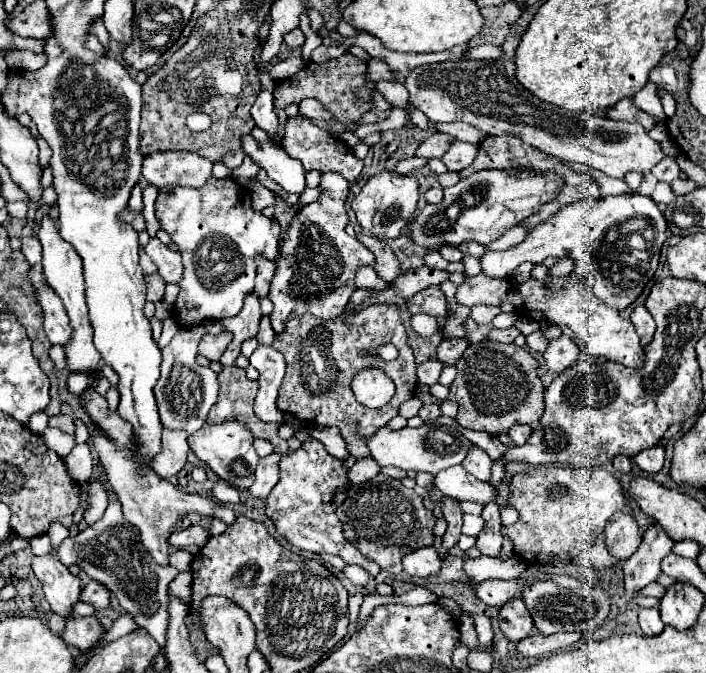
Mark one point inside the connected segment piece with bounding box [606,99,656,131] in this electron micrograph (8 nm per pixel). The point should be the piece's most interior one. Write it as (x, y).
(625, 110)

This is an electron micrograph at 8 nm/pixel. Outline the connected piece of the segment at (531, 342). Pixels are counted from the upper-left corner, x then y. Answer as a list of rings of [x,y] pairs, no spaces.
[[[536,331],[536,333],[532,333],[532,335],[526,337],[526,345],[528,345],[532,351],[540,351],[540,353],[544,353],[548,341],[546,341],[546,337],[544,337],[542,331]]]

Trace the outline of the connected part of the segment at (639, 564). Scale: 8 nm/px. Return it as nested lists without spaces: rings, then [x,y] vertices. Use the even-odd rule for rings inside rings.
[[[652,523],[644,531],[642,545],[622,565],[624,581],[626,581],[626,595],[630,599],[634,597],[638,589],[656,581],[656,577],[660,575],[660,561],[672,551],[672,545],[674,541],[666,535],[664,529],[660,529],[658,523]]]

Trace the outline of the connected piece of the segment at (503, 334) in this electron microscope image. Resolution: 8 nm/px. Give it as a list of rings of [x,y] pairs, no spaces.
[[[516,327],[492,329],[492,331],[490,331],[490,339],[492,339],[492,341],[498,341],[498,343],[512,343],[518,335],[520,335],[520,331],[518,331]]]

